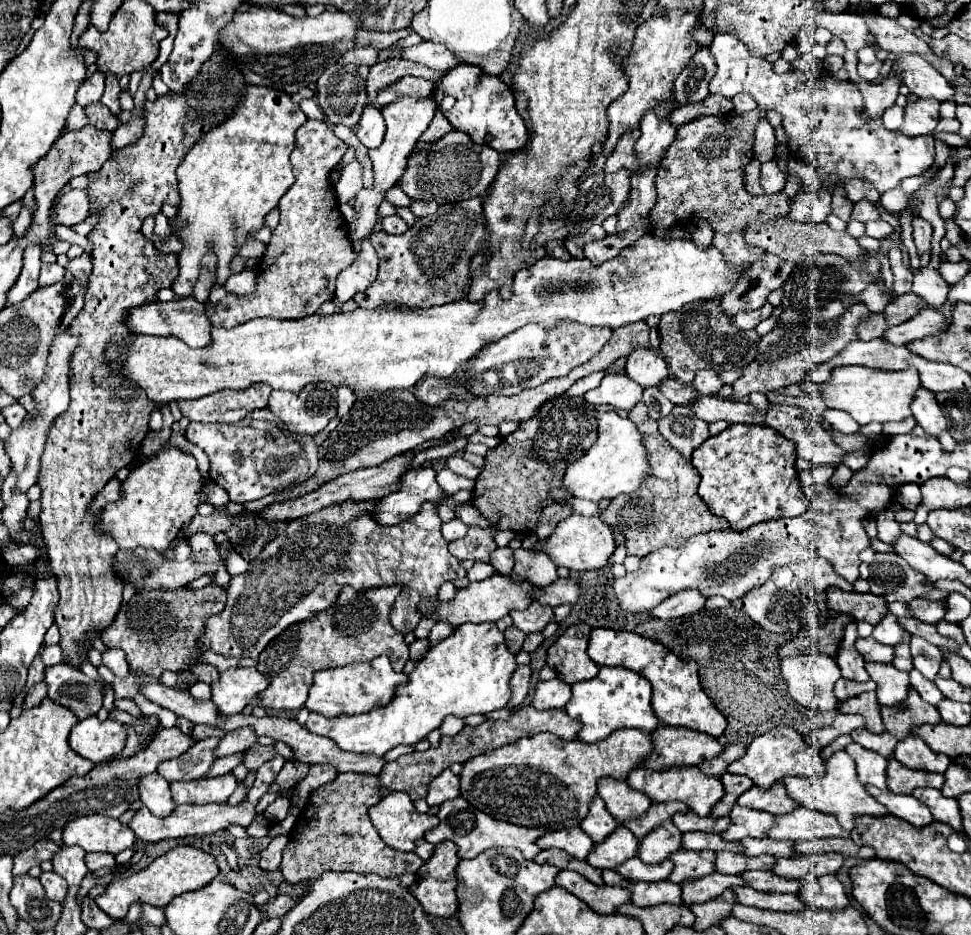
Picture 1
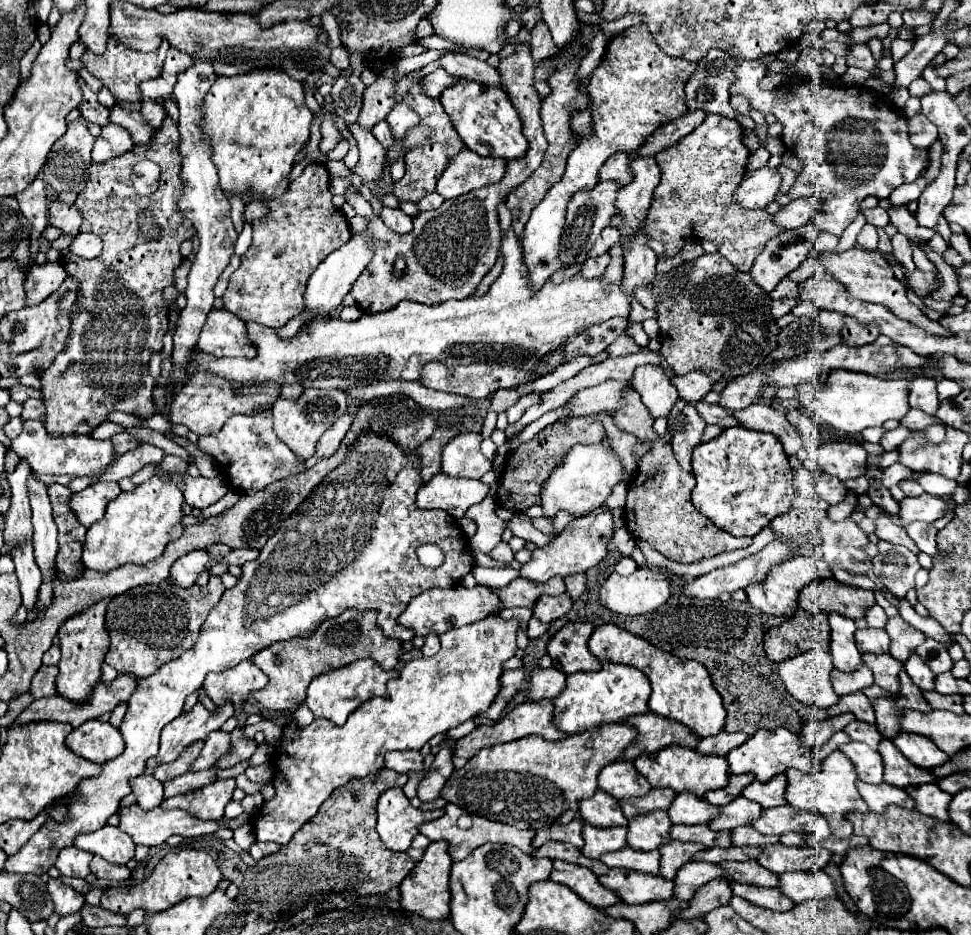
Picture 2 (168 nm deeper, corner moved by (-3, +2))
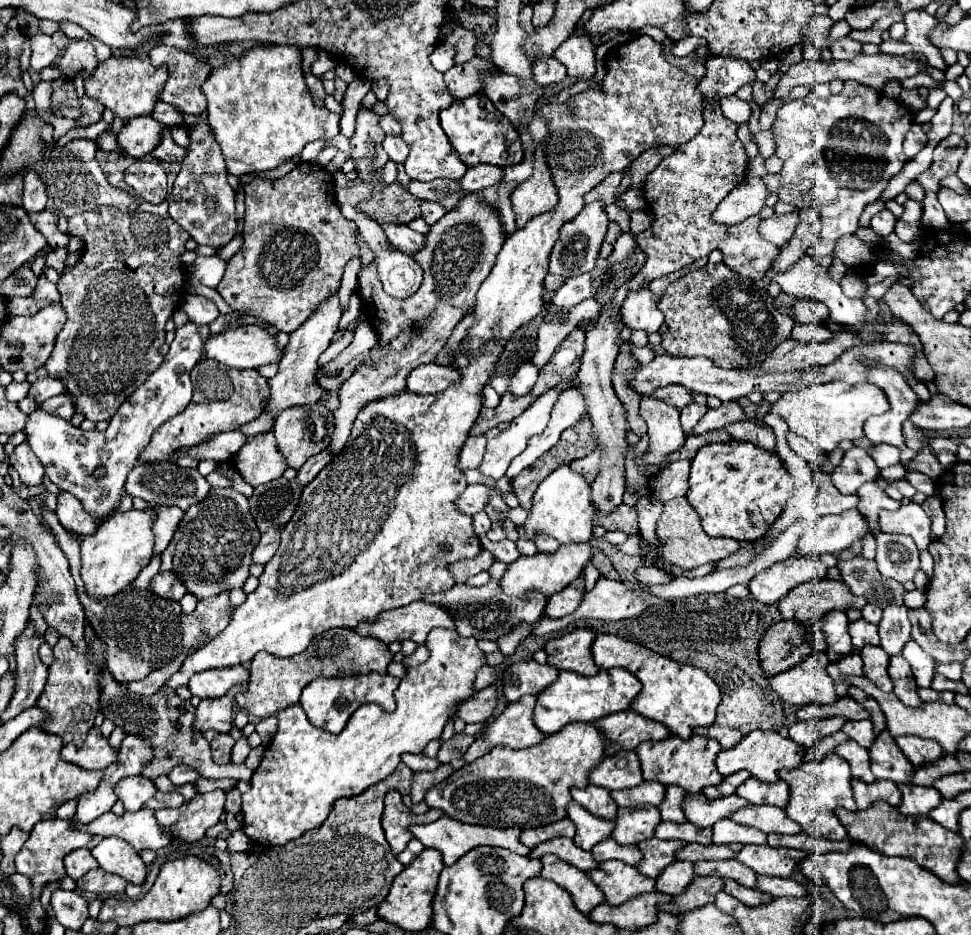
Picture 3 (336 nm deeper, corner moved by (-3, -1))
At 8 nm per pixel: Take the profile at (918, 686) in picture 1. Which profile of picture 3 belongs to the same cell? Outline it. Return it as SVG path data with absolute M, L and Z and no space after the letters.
M910 640L904 650L902 650L902 656L908 660L908 664L912 666L912 672L914 672L914 678L916 678L916 684L920 688L928 688L932 684L932 678L934 678L934 660L914 642Z

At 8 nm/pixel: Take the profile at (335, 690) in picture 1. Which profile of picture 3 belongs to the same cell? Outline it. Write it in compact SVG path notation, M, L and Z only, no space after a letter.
M362 674L362 676L348 676L348 678L318 678L318 680L312 680L312 684L308 688L302 690L300 704L302 704L308 720L314 726L318 726L326 732L332 732L332 734L340 734L342 728L346 726L348 718L352 716L352 712L366 702L380 704L384 710L392 712L396 708L394 690L398 688L398 682L400 680L390 674L386 674L386 676Z

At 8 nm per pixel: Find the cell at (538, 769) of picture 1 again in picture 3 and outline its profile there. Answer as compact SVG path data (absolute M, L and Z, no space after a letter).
M572 722L564 726L560 732L546 736L544 742L532 746L532 748L522 748L522 750L512 750L506 746L496 746L492 752L486 756L466 764L464 768L456 770L450 778L434 786L432 790L426 792L426 804L430 808L440 808L446 816L466 822L466 824L478 824L478 826L492 826L492 828L536 828L544 824L558 822L566 818L566 806L572 802L570 788L586 788L590 784L588 776L590 772L604 760L604 750L606 750L606 738L600 734L600 730L594 724L588 722Z

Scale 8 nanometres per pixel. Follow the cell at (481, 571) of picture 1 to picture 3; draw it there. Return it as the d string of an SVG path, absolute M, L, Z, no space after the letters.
M489 384L483 388L482 394L484 407L495 408L500 403L500 396Z

